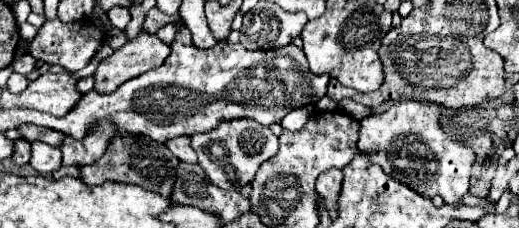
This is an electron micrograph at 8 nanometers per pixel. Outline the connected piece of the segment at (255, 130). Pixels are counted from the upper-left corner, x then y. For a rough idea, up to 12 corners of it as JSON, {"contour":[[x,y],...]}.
{"contour":[[245,118],[191,136],[199,166],[241,190],[279,142]]}

